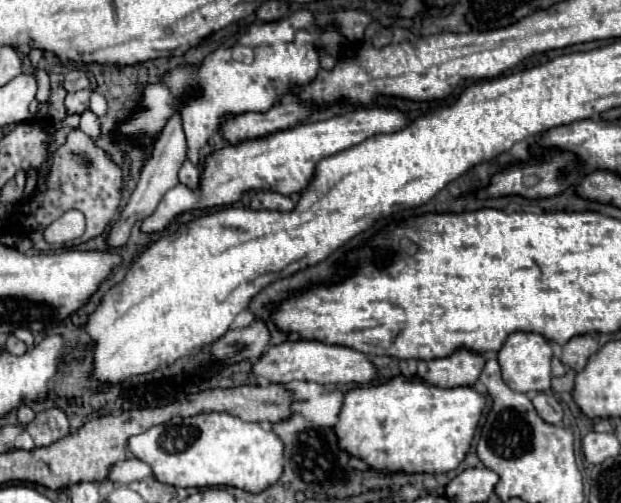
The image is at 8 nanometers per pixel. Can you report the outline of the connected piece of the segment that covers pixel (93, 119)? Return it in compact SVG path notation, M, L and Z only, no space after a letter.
M88 109L82 113L82 119L80 119L80 129L92 137L92 139L98 139L100 137L100 123L98 123L98 117Z

